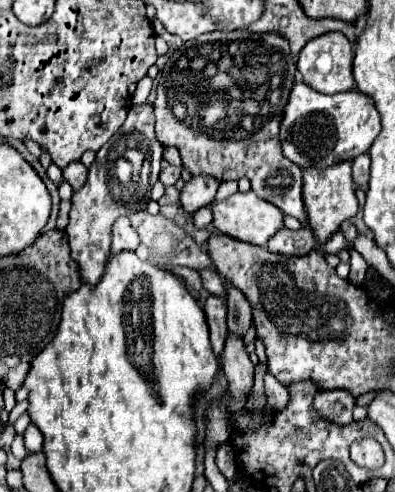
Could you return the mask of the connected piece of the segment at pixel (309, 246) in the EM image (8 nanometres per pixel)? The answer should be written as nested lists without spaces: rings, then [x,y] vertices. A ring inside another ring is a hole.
[[[281,228],[277,230],[275,236],[271,236],[267,248],[275,254],[283,256],[305,256],[311,250],[315,250],[317,242],[313,238],[313,232],[309,228],[299,228],[299,230],[287,230]]]

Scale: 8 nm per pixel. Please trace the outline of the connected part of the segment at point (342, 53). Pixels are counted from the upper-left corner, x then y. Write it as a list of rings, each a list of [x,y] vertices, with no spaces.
[[[339,32],[317,36],[315,40],[309,40],[303,50],[299,52],[297,70],[303,76],[303,82],[309,84],[313,90],[323,94],[335,94],[343,90],[353,90],[353,44]]]

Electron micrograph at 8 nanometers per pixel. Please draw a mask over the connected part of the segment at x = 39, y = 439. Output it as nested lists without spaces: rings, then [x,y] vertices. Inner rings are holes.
[[[29,424],[25,430],[25,446],[29,452],[41,452],[43,448],[43,436],[39,428],[35,428],[35,424]]]

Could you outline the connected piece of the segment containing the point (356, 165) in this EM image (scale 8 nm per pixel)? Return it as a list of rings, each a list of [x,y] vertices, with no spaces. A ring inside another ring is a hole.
[[[361,154],[353,160],[353,182],[357,188],[367,188],[369,184],[369,154]]]

